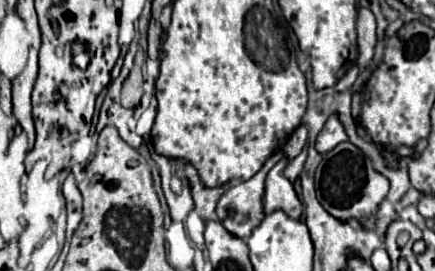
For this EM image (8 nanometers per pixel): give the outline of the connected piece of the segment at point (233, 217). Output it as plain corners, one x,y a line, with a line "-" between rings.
267,163
249,181
237,183
221,195
217,203
217,217
231,235
239,239
247,239
251,231
263,221
265,217
263,191
265,191
265,177
269,169
271,165

